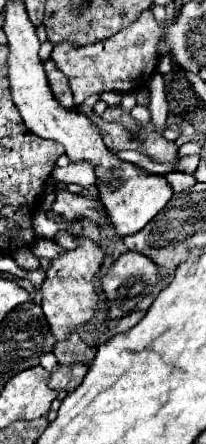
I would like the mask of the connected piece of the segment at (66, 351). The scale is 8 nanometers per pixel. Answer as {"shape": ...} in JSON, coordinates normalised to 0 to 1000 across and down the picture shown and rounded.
{"shape":[[[369,748],[340,752],[311,770],[282,770],[262,779],[262,793],[272,793],[282,815],[311,820],[311,824],[369,820],[369,815],[437,820],[447,806],[466,802],[466,784],[437,784],[427,775],[408,775]]]}

